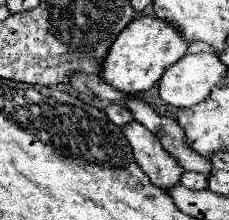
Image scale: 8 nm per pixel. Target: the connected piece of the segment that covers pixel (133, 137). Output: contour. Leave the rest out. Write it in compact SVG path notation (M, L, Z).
M132 121L120 129L134 151L136 163L140 165L140 169L144 169L144 173L156 187L168 189L168 187L174 187L176 183L180 183L180 175L184 173L184 169L160 145L156 135L152 135L138 121Z

